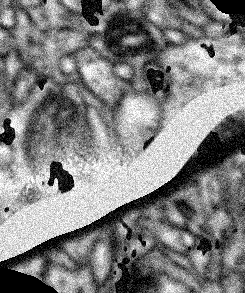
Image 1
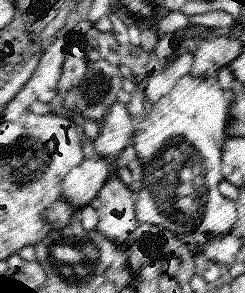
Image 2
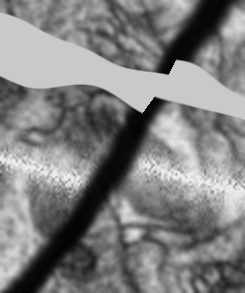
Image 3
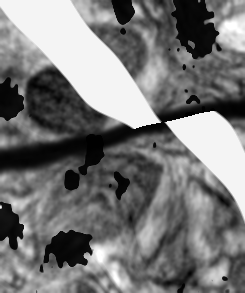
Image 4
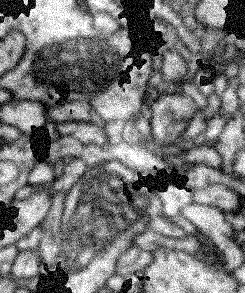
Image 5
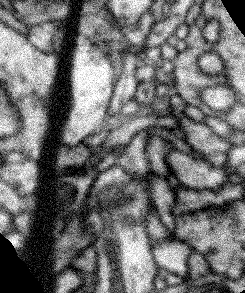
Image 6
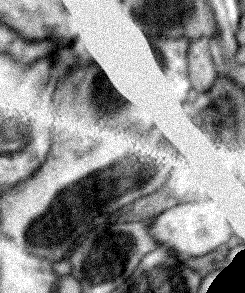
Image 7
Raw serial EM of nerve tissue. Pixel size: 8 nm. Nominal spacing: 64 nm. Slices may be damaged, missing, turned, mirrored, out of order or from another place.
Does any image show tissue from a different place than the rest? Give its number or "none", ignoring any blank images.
7

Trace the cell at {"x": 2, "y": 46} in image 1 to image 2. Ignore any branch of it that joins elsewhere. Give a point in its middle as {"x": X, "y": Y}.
{"x": 211, "y": 274}

